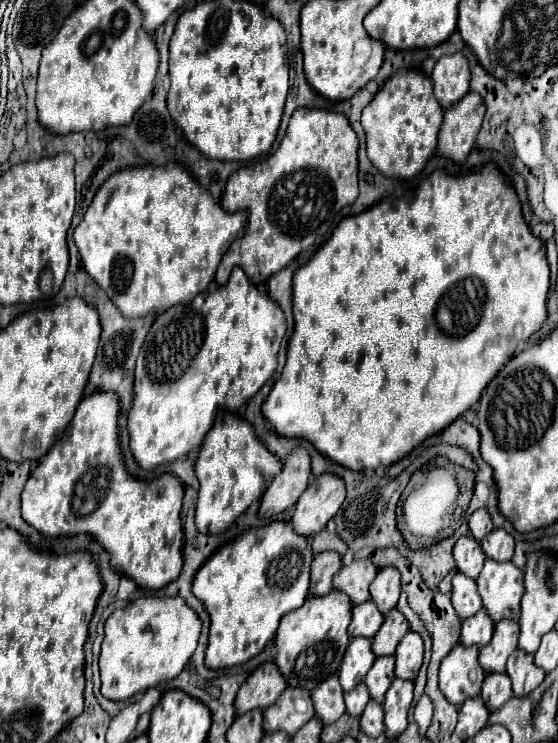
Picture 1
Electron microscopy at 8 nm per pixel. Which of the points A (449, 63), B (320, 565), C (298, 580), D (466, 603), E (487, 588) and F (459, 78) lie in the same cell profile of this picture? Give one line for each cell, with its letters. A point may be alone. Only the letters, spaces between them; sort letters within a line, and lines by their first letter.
A F
B
C
D
E

